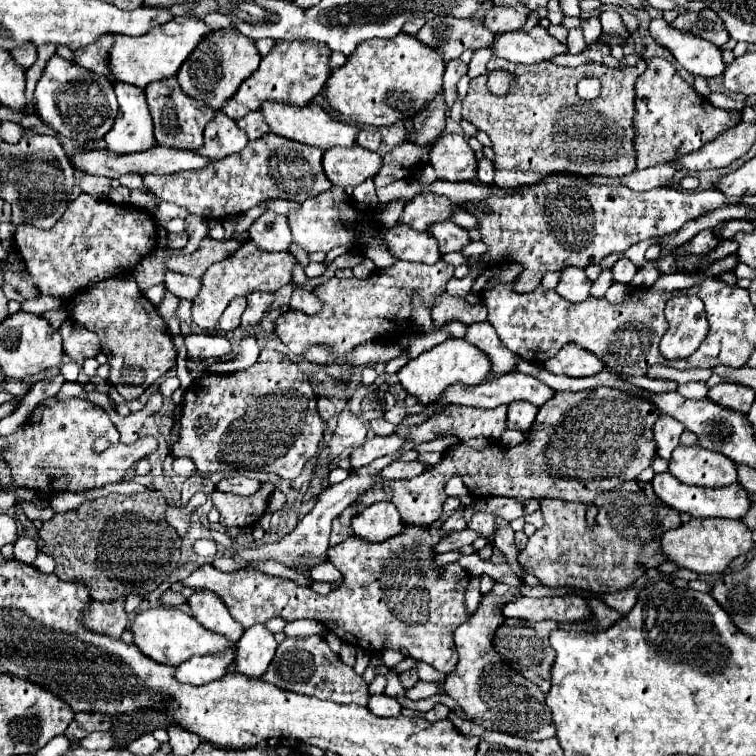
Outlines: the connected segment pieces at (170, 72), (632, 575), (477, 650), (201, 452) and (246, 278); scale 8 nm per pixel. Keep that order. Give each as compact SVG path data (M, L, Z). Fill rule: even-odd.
M191 16L191 18L177 18L167 24L155 26L151 32L137 36L137 38L125 36L125 34L115 34L115 42L109 52L107 66L113 74L113 78L117 78L119 82L129 82L129 84L145 88L149 82L175 76L179 66L191 54L191 50L195 50L199 40L209 32L211 32L211 28L207 28L201 20Z
M627 480L615 490L601 492L595 500L599 510L597 528L589 530L585 524L585 502L543 500L541 512L545 526L539 528L519 552L519 562L531 568L541 584L575 586L591 592L617 592L625 590L633 580L643 576L649 568L659 568L667 562L661 550L661 536L681 524L679 512L663 504L649 482Z
M495 580L491 592L483 594L477 612L455 630L455 648L459 654L459 662L457 668L451 674L447 674L443 692L449 694L461 706L467 720L471 718L491 720L499 726L501 732L515 734L521 738L533 738L533 740L553 738L555 726L551 722L551 712L547 710L545 704L545 694L533 682L527 682L519 672L507 670L507 666L499 662L495 650L491 650L491 634L495 632L495 626L503 622L501 614L503 604L519 596L521 596L519 588L507 586L499 580Z
M263 348L259 360L239 372L211 374L205 372L193 380L193 386L183 396L179 416L179 440L173 444L173 456L187 456L203 474L231 472L231 470L261 470L273 472L281 478L297 478L303 466L317 456L319 444L325 436L327 424L317 412L317 396L311 390L309 378L285 354Z
M251 240L243 244L243 250L235 254L235 258L227 258L227 262L219 262L207 270L207 274L201 278L203 288L199 296L193 300L193 322L201 330L215 330L217 322L227 308L227 304L235 296L247 296L253 290L279 290L281 286L289 284L293 280L293 268L297 260L289 252L279 252L279 254L263 254Z

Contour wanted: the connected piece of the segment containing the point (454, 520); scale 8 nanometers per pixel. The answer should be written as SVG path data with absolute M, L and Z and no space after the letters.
M459 506L459 508L443 522L443 528L451 530L451 532L459 532L459 530L467 528L467 522L465 522L465 518L463 518L463 512L465 512L465 506Z

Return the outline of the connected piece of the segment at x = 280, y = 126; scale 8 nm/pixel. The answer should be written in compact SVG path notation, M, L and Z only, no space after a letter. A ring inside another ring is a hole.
M263 102L261 112L265 116L265 122L269 124L273 134L297 140L297 142L305 142L311 146L319 146L321 150L333 148L333 146L353 146L355 144L355 136L357 136L357 128L337 122L333 120L325 108L317 106L317 104L307 104L307 106L293 106L293 104L281 104L281 102Z

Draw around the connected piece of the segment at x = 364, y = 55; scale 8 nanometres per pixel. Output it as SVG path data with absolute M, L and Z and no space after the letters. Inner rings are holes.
M399 32L387 40L375 38L361 42L355 52L347 56L347 62L333 70L323 88L323 98L347 120L375 128L389 128L401 116L415 116L443 90L443 70L445 64L437 50L423 46L411 34Z

